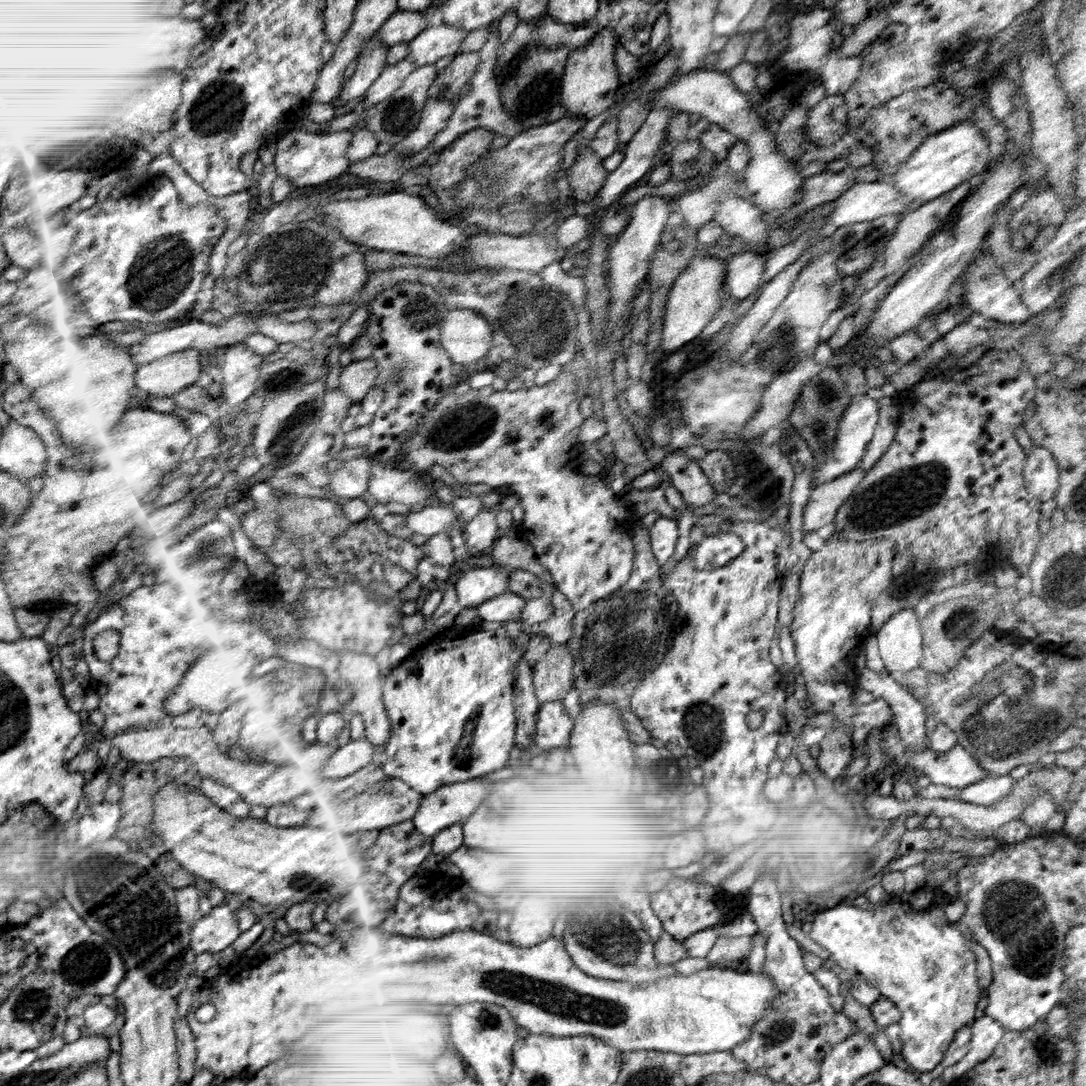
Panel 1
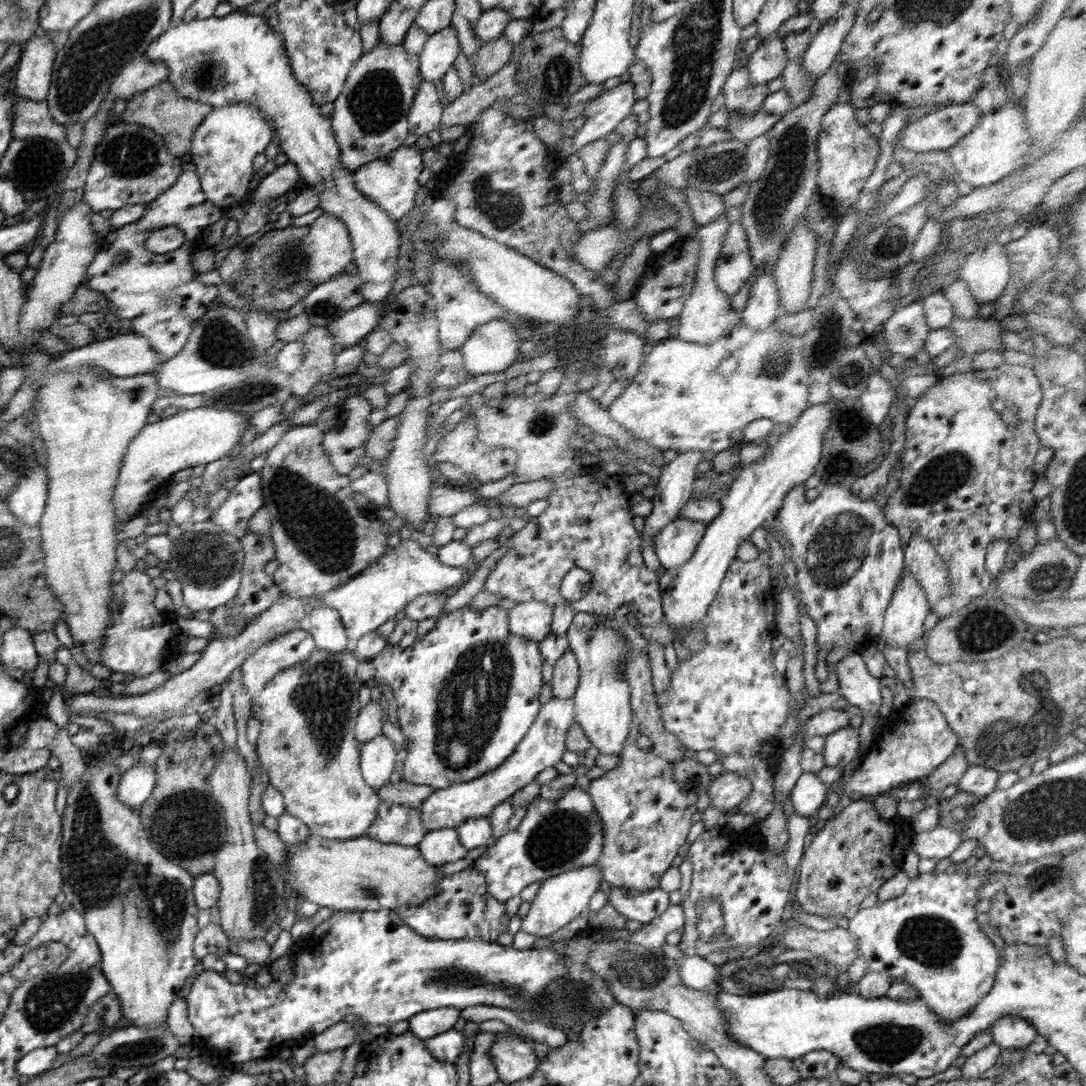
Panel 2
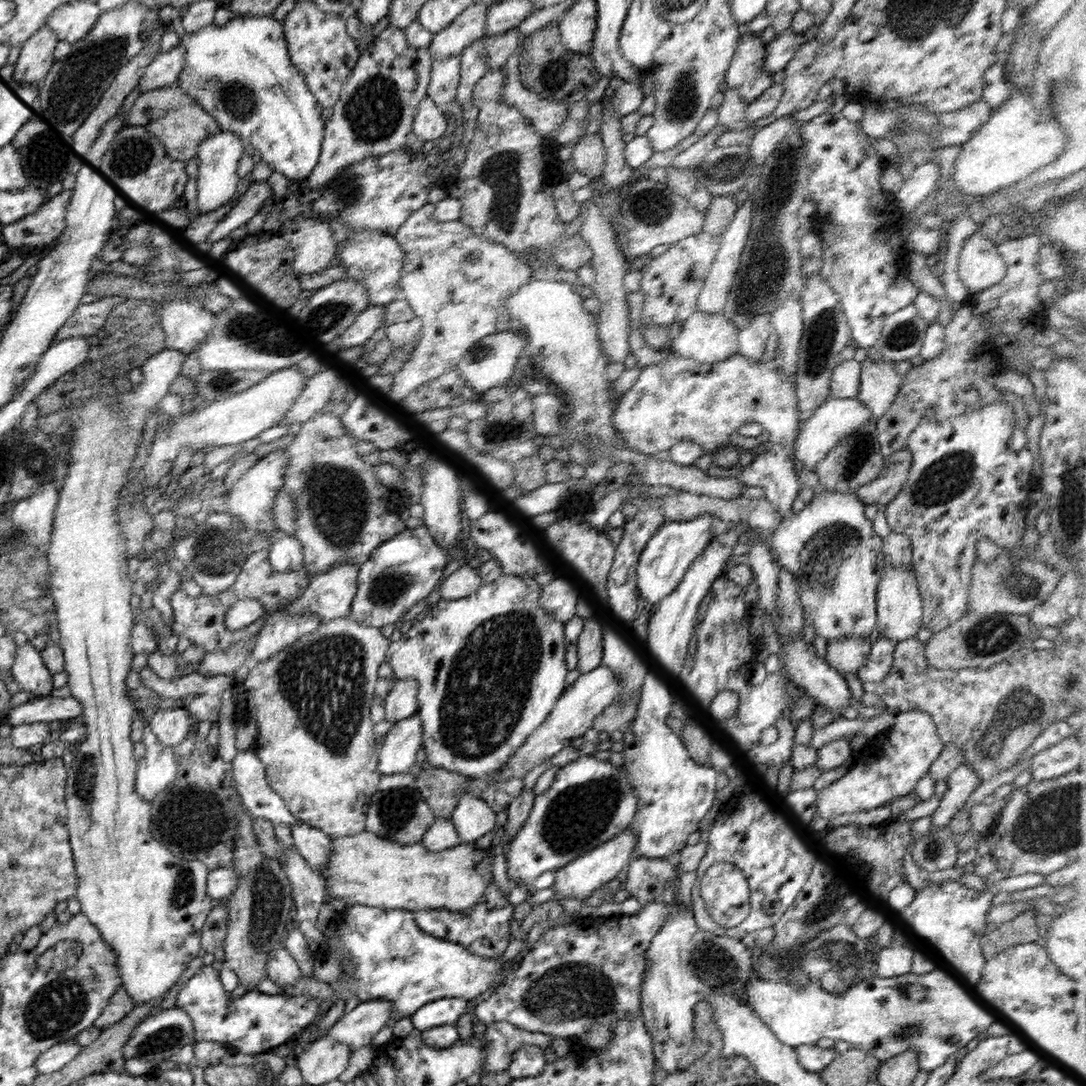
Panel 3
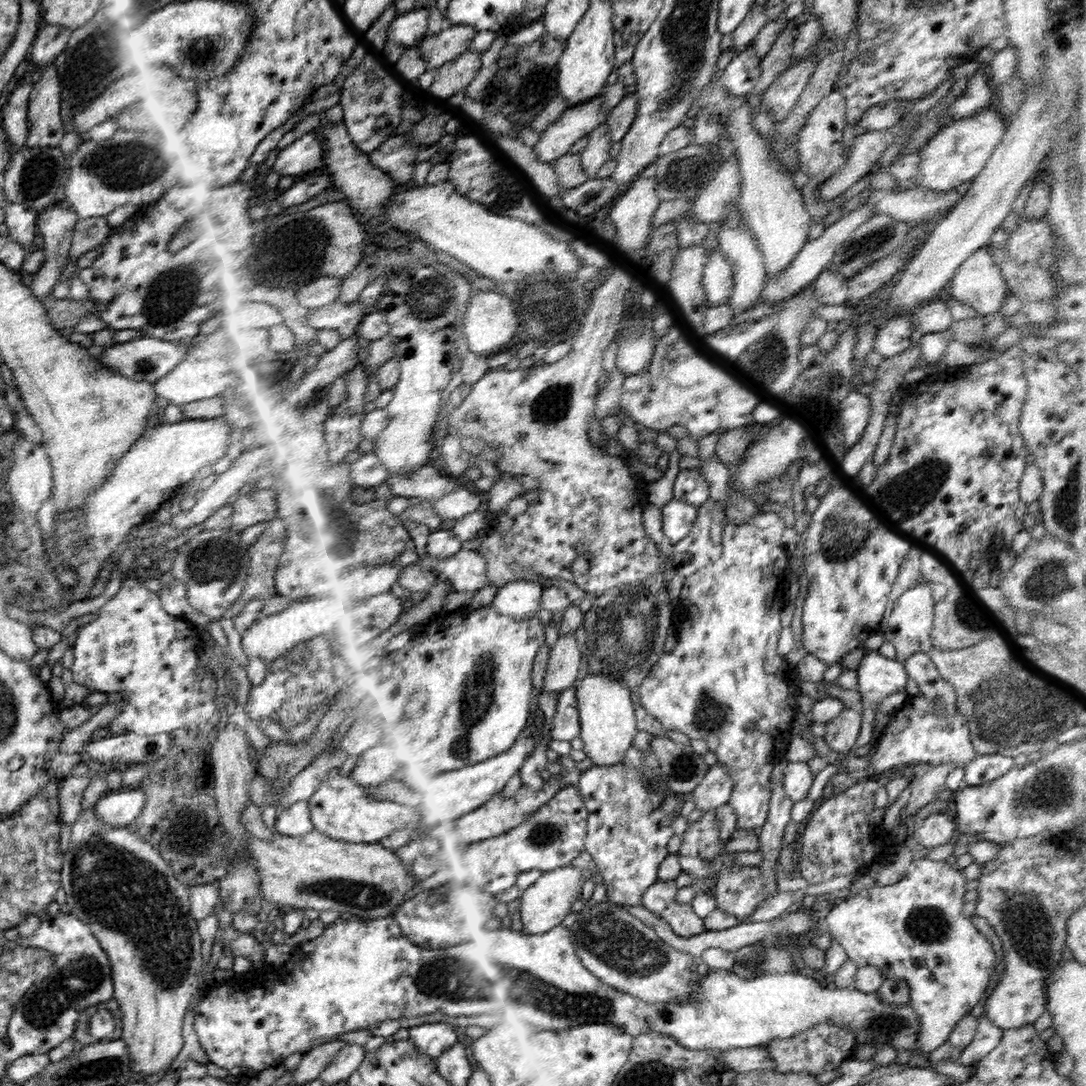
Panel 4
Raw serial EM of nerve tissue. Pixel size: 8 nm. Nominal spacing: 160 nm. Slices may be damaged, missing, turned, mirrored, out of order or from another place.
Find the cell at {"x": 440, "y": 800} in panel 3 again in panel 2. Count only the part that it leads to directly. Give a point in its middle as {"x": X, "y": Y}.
{"x": 412, "y": 796}

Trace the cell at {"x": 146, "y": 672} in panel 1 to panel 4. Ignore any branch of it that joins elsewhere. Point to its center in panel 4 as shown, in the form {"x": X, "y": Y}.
{"x": 134, "y": 649}

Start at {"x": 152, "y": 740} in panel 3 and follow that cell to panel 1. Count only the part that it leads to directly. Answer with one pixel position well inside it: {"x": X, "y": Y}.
{"x": 100, "y": 822}

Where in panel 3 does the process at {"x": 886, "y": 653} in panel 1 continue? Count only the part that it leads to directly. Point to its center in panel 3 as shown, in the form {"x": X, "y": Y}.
{"x": 899, "y": 605}

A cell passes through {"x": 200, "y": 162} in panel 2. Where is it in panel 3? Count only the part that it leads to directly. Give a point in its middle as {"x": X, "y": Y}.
{"x": 218, "y": 156}

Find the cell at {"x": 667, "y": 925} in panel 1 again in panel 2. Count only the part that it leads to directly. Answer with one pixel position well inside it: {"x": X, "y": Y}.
{"x": 640, "y": 907}

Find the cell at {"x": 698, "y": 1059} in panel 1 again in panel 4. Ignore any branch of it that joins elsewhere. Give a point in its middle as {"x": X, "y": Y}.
{"x": 747, "y": 1060}

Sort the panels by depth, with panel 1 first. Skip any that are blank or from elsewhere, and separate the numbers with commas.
1, 4, 2, 3

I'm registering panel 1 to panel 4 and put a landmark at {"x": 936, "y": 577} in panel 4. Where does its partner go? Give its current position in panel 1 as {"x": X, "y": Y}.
{"x": 924, "y": 594}

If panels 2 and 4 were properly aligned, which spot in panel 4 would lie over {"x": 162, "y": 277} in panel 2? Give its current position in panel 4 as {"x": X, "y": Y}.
{"x": 171, "y": 281}

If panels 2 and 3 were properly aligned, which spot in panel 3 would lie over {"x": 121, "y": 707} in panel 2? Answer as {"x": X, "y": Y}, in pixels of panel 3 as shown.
{"x": 126, "y": 702}

